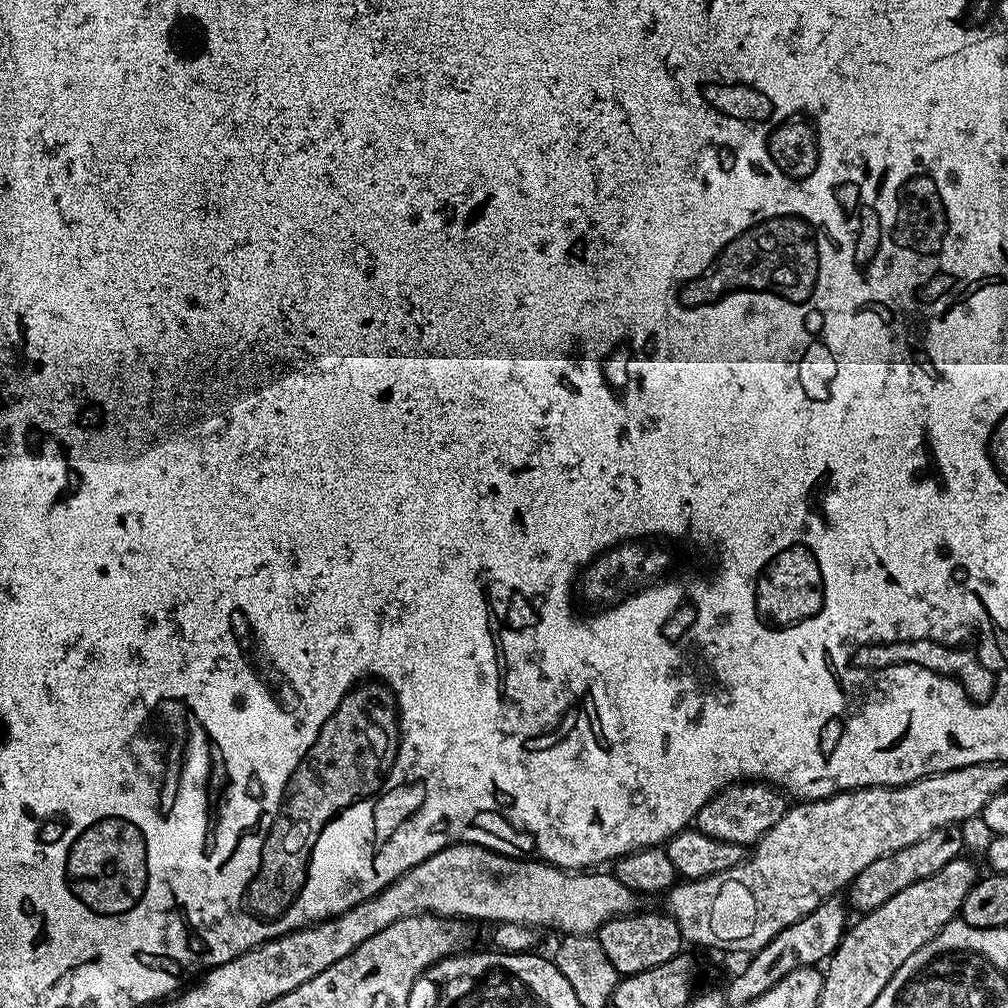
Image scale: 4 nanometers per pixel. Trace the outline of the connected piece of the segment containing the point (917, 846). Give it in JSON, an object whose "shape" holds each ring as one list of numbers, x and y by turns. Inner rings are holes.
{"shape":[[959,824,938,826,938,830,926,834,926,838,918,838,918,842,902,850,878,858,878,862,870,862,870,866,866,866,866,870,858,873,847,889,846,896,850,904,850,899,852,899,851,907,853,909,856,907,857,913,860,914,872,912,878,906,882,906,882,902,890,902,894,894,902,894,906,886,914,886,914,882,922,882,922,878,930,878,930,874,938,874,938,870,942,870,946,862,961,859,963,852,960,851,964,848,964,830]]}

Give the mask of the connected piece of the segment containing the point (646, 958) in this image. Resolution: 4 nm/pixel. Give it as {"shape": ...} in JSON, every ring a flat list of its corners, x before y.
{"shape":[[633,911,626,916,614,916,607,920,599,930,598,938,602,942,602,950,606,950,606,958,610,958,614,970,618,970,621,976,638,974,642,970,650,970,654,966,662,966,662,962,670,962,670,958,681,955,682,937,674,918,667,911,661,912,640,912]]}

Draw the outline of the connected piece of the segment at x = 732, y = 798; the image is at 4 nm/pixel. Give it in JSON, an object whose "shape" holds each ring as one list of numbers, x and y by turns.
{"shape":[[741,782,731,784,718,793,702,810,698,810,694,821,695,831,706,834,722,842,738,842,745,846,755,846,761,838,788,812,790,800,779,788,763,782]]}

